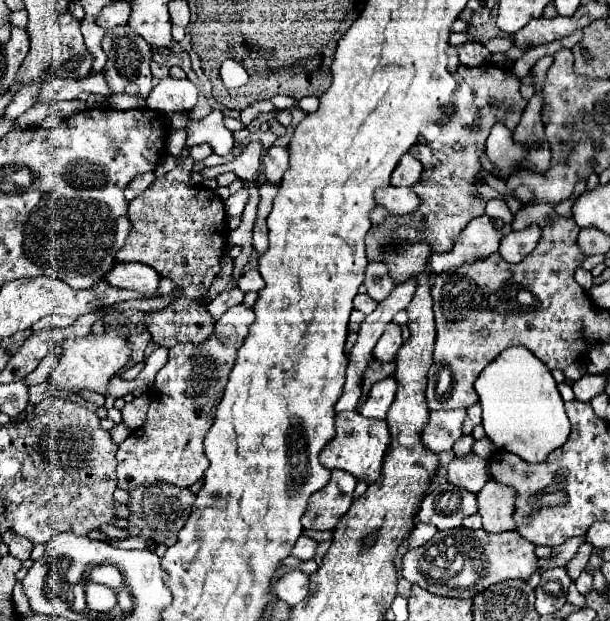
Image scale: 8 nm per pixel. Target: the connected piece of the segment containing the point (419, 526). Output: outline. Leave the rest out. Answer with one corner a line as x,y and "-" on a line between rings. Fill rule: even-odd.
417,521
417,523
415,523
415,527
411,529
409,537
407,537
409,547
411,547
411,549
415,549
415,547
423,545
423,543
425,543
425,541
429,541
429,539
431,539
435,533
437,533
437,529
433,529
431,525
425,525
425,523

